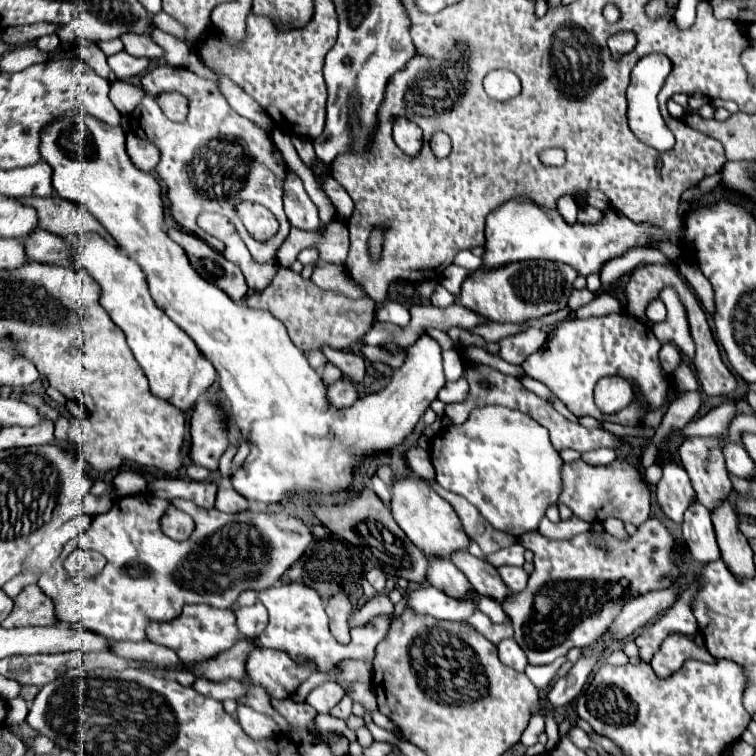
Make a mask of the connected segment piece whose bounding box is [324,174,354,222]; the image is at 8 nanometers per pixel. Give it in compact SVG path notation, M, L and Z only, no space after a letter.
M326 174L326 178L324 178L324 190L326 190L330 202L334 204L340 222L346 222L348 214L352 214L352 206L354 206L348 192L330 174Z

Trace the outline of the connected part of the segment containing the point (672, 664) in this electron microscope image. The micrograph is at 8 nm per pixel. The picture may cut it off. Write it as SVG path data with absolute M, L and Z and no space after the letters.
M670 634L660 650L652 658L652 668L658 678L668 678L676 670L682 668L686 658L698 658L706 662L716 662L714 656L706 648L698 648L692 638L684 634Z

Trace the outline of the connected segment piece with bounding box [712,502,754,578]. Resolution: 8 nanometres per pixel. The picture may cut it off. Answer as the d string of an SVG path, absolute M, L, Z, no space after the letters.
M724 502L714 514L712 514L718 546L722 552L722 560L726 562L728 570L736 574L738 578L752 578L754 576L754 562L752 562L752 548L748 540L738 530L738 514L734 506L728 506Z

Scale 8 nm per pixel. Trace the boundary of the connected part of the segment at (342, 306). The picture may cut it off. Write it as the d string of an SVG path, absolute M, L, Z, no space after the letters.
M280 266L272 284L262 292L252 292L246 298L246 304L250 308L268 310L274 318L278 318L286 326L292 342L302 352L320 350L320 342L328 342L330 346L336 346L340 350L352 346L370 330L376 312L376 304L372 302L372 298L364 296L360 300L354 300L344 294L318 288L312 280L304 280L284 266Z

